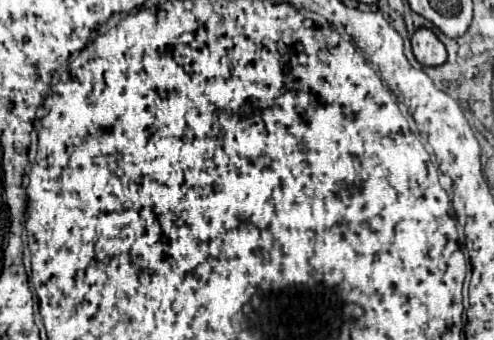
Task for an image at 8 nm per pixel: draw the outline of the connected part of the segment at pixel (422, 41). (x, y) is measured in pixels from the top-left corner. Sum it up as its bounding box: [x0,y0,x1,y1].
[412,27,446,65]

